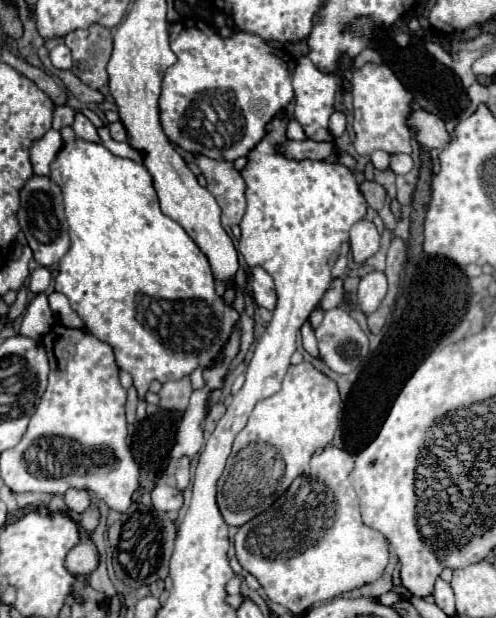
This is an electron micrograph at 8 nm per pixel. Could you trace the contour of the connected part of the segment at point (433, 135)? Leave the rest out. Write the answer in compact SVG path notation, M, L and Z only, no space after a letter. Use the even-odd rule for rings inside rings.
M415 110L415 112L411 112L407 124L415 132L415 140L421 146L429 148L429 150L431 148L443 148L443 146L447 146L451 142L451 136L445 130L443 120L437 118L435 114Z

